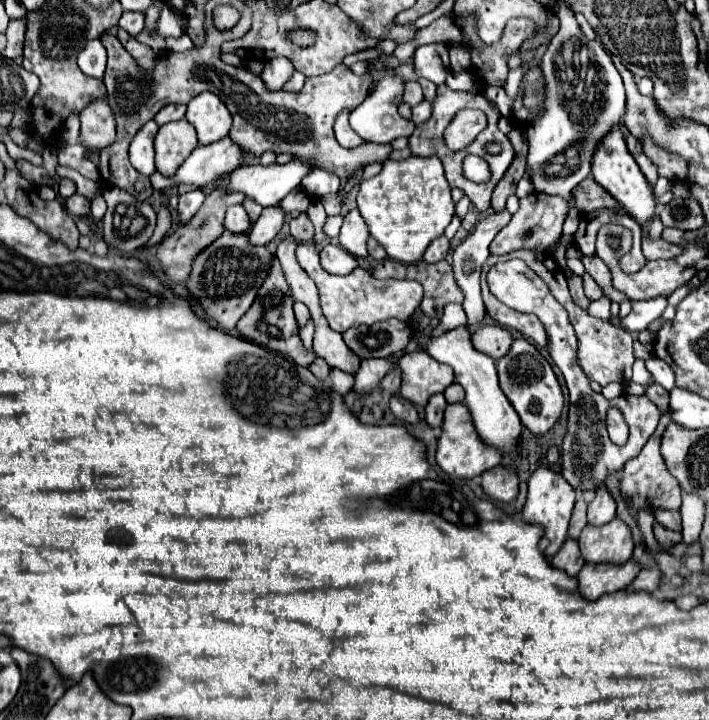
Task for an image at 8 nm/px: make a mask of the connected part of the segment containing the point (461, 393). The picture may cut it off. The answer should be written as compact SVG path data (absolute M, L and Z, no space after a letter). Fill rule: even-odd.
M453 382L447 390L445 390L445 400L449 402L449 404L457 404L457 402L463 402L465 400L465 390L457 384L457 382Z

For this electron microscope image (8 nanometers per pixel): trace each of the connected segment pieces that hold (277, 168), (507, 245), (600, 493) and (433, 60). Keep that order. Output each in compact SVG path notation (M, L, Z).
M291 160L287 164L271 166L241 166L231 172L229 190L241 192L247 198L253 198L261 206L279 204L285 194L301 184L301 180L313 170L313 162Z
M529 194L519 200L519 210L513 214L509 224L493 238L489 250L492 255L503 256L521 248L529 248L536 252L548 253L549 246L561 238L561 226L567 218L569 204L561 196L547 194Z
M599 486L595 490L595 498L589 502L589 510L587 510L587 518L589 518L589 524L593 526L601 526L601 524L607 524L615 518L615 500L613 496L609 494L607 486Z
M427 44L415 50L413 58L415 74L431 80L433 84L443 84L449 72L449 54L445 44Z

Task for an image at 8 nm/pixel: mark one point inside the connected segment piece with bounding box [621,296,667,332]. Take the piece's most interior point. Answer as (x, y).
(643, 313)

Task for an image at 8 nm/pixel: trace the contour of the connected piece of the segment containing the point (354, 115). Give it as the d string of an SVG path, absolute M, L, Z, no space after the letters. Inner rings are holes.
M385 76L377 88L365 98L365 102L361 102L361 106L357 106L351 114L349 114L349 126L361 134L361 138L365 142L375 142L375 144L389 144L391 140L399 138L399 136L409 136L415 128L415 124L411 120L405 120L399 116L397 106L401 104L401 94L403 94L403 80L397 76Z

